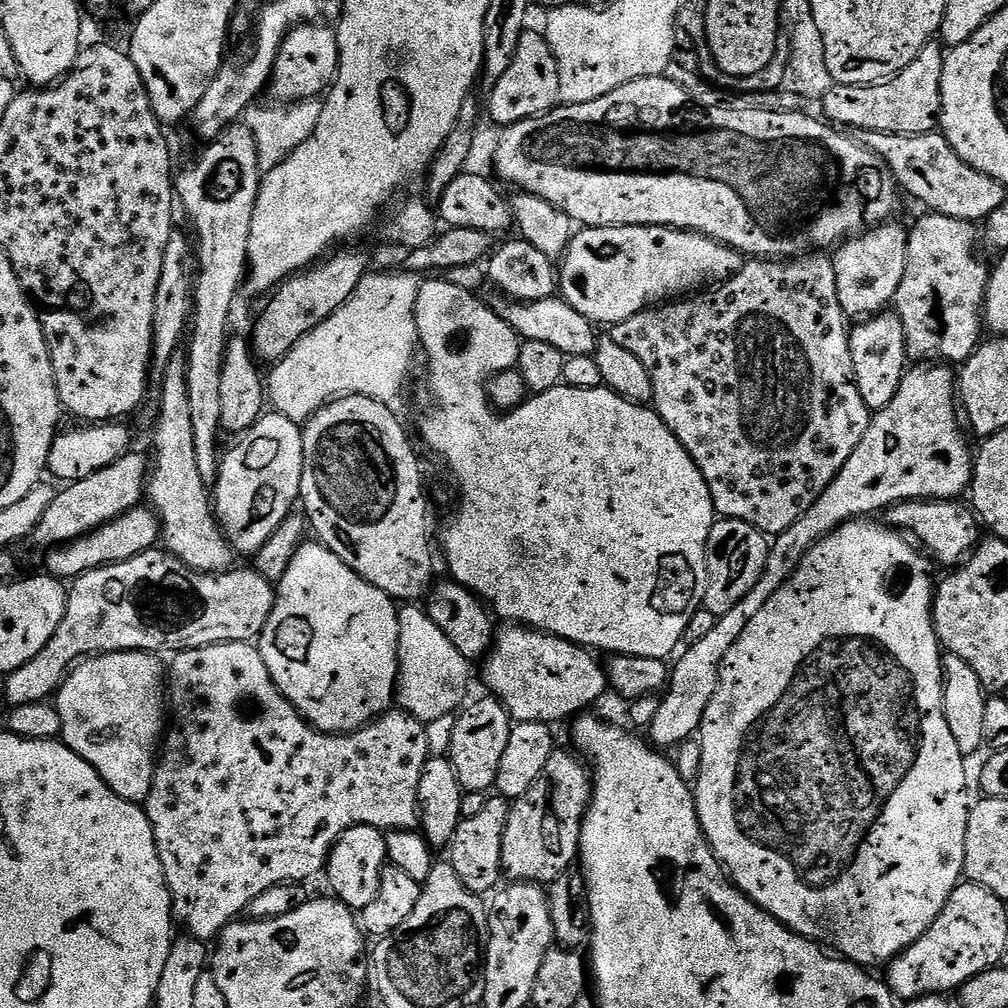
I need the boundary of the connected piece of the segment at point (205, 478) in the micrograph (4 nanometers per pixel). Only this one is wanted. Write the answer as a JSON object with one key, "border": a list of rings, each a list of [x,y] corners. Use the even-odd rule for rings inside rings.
{"border":[[[237,122],[221,134],[218,139],[205,143],[204,148],[200,152],[200,157],[185,170],[184,173],[177,175],[174,180],[174,192],[180,200],[184,203],[184,212],[192,219],[192,224],[196,227],[195,239],[198,241],[198,273],[194,278],[193,300],[190,315],[190,337],[186,342],[186,359],[188,361],[188,393],[190,394],[190,415],[194,421],[194,451],[198,457],[198,470],[202,474],[202,482],[209,486],[215,485],[216,475],[220,473],[220,461],[222,459],[222,447],[220,448],[220,436],[222,437],[222,429],[220,423],[222,422],[222,370],[224,369],[224,355],[228,349],[228,341],[230,333],[228,333],[228,323],[232,320],[232,307],[236,304],[236,295],[240,292],[240,287],[245,287],[246,277],[248,275],[248,246],[250,244],[250,222],[254,218],[254,206],[258,198],[258,190],[260,189],[260,181],[262,179],[262,169],[258,162],[258,150],[254,142],[254,134],[243,122]]]}

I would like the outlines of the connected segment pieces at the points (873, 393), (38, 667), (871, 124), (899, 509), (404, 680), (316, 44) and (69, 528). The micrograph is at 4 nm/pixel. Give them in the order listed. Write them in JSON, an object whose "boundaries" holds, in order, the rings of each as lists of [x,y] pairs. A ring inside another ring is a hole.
{"boundaries":[[[[885,310],[869,316],[857,328],[851,329],[848,337],[850,358],[854,362],[854,378],[858,386],[858,394],[862,394],[862,402],[870,410],[879,410],[890,404],[904,373],[910,364],[908,347],[906,346],[906,330],[895,311]]],[[[149,550],[138,554],[129,560],[123,560],[117,564],[107,564],[101,568],[95,568],[89,572],[83,572],[80,576],[75,577],[71,581],[68,588],[68,605],[66,606],[66,614],[62,618],[62,622],[58,626],[58,630],[54,634],[54,638],[50,638],[50,642],[46,642],[46,646],[34,658],[30,658],[30,662],[26,662],[26,666],[22,666],[18,670],[7,673],[4,684],[4,696],[8,699],[9,705],[25,704],[26,702],[38,702],[39,700],[48,700],[55,697],[60,691],[60,683],[64,681],[64,677],[72,671],[73,667],[85,658],[100,656],[104,652],[150,652],[153,654],[175,654],[185,652],[191,648],[201,648],[202,646],[210,646],[211,644],[225,644],[226,642],[252,642],[260,635],[260,631],[266,626],[266,622],[270,618],[270,610],[274,610],[276,605],[275,587],[266,578],[262,578],[262,574],[258,574],[255,567],[248,568],[233,567],[231,570],[225,570],[219,574],[213,575],[211,572],[200,572],[196,568],[186,566],[177,556],[173,556],[167,550]]],[[[933,42],[920,51],[918,58],[914,58],[914,62],[906,66],[906,70],[890,80],[882,80],[879,84],[835,83],[822,101],[823,119],[845,129],[860,128],[861,133],[893,132],[909,136],[937,131],[942,110],[942,70],[945,55],[945,49],[939,43]]],[[[909,500],[895,505],[887,513],[889,516],[886,516],[886,520],[891,527],[897,530],[909,528],[928,547],[929,553],[927,552],[927,555],[933,561],[936,559],[940,564],[956,566],[971,553],[982,536],[982,528],[978,523],[976,513],[967,503],[960,503],[964,502],[956,500]]],[[[404,606],[399,609],[399,614],[398,662],[400,673],[396,679],[394,700],[403,711],[410,713],[427,726],[435,719],[455,713],[469,699],[468,668],[470,668],[470,661],[462,658],[462,654],[458,654],[450,638],[446,638],[446,634],[442,634],[442,630],[434,626],[434,622],[428,617],[423,607]]],[[[323,23],[302,24],[295,27],[281,44],[277,62],[273,66],[270,92],[280,102],[295,102],[319,97],[333,83],[340,51],[335,31]]],[[[130,450],[122,458],[110,462],[110,466],[102,466],[102,470],[90,474],[90,478],[73,480],[61,487],[50,506],[46,506],[46,514],[42,514],[40,525],[33,530],[31,543],[36,543],[43,550],[71,544],[73,540],[95,532],[103,524],[109,524],[130,509],[141,507],[146,496],[150,460],[136,451]]]]}

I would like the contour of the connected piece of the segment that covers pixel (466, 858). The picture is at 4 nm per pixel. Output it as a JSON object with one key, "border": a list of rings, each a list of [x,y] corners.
{"border":[[[492,794],[485,799],[482,811],[474,814],[474,818],[461,819],[450,845],[450,853],[452,852],[450,863],[454,866],[454,874],[458,874],[462,886],[466,886],[466,890],[477,894],[485,894],[484,892],[488,891],[491,893],[501,883],[499,880],[502,880],[504,871],[502,836],[506,834],[509,807],[509,801],[505,800],[503,796]]]}

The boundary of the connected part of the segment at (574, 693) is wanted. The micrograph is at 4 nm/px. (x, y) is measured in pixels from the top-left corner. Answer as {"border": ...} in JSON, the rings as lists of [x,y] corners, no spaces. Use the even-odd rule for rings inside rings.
{"border":[[[504,626],[495,633],[492,646],[483,661],[484,680],[493,697],[503,704],[508,715],[516,722],[542,722],[556,726],[559,720],[571,721],[583,713],[600,695],[609,691],[608,675],[605,667],[595,660],[589,649],[561,640],[559,636],[549,636],[527,626]]]}

